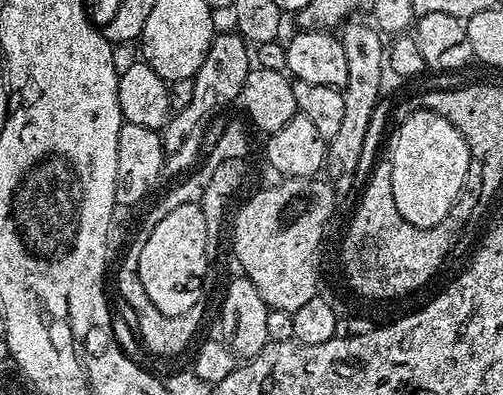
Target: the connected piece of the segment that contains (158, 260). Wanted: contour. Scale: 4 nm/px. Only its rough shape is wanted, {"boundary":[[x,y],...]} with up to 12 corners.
{"boundary":[[176,205],[138,247],[140,285],[165,315],[199,306],[208,233]]}

